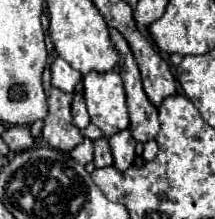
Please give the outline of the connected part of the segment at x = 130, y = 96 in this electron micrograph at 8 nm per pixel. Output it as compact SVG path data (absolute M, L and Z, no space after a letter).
M110 27L110 37L120 53L120 75L124 79L132 135L136 137L136 141L146 143L150 139L156 139L156 135L160 131L158 109L148 101L148 97L142 89L140 71L138 71L138 65L134 61L134 55L132 55L126 39L112 27Z

